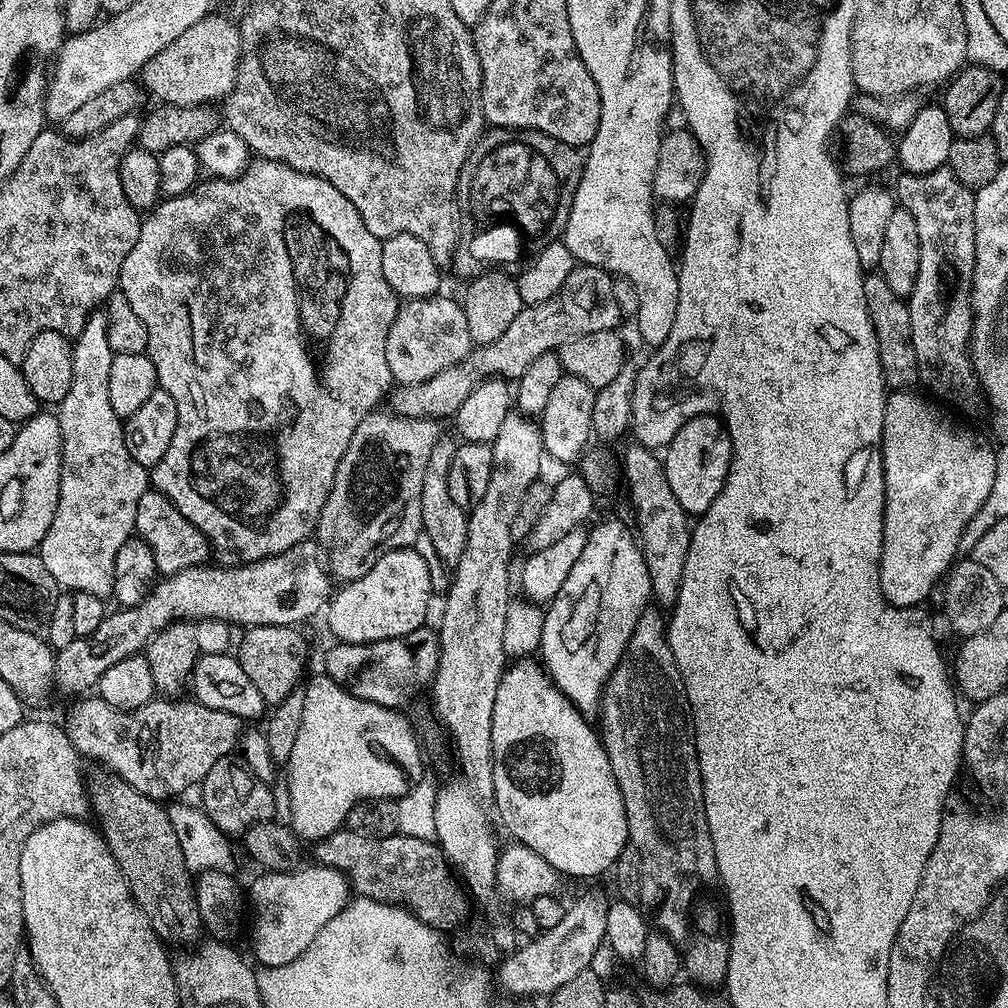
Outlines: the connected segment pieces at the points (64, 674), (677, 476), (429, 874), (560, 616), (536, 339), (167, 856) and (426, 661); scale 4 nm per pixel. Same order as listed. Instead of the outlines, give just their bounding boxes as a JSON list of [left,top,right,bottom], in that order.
[[55,539,330,694],[662,415,732,513],[315,826,469,933],[538,520,651,714],[391,264,622,417],[87,771,202,945],[324,631,440,710]]

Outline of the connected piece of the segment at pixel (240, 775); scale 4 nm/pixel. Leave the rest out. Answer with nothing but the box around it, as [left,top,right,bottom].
[198,754,277,838]

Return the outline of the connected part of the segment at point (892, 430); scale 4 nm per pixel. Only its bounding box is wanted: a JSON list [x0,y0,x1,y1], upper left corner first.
[880,390,997,610]

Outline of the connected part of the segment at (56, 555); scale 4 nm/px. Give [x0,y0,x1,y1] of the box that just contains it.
[38,314,150,598]

